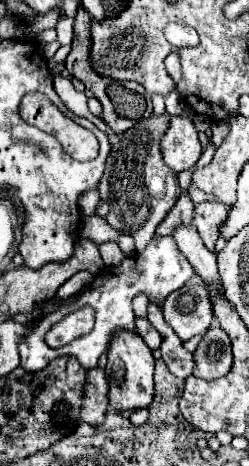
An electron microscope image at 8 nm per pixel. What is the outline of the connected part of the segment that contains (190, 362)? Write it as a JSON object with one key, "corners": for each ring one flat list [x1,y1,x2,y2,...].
{"corners":[[148,304,148,320,152,322,152,326,160,332,162,336,162,360,166,362,166,366,170,368,170,372,178,378,188,378,192,374,194,368,194,358,190,352,186,352,182,348,182,340,176,336,176,332,164,322,162,318,162,308,156,308,154,304]]}

